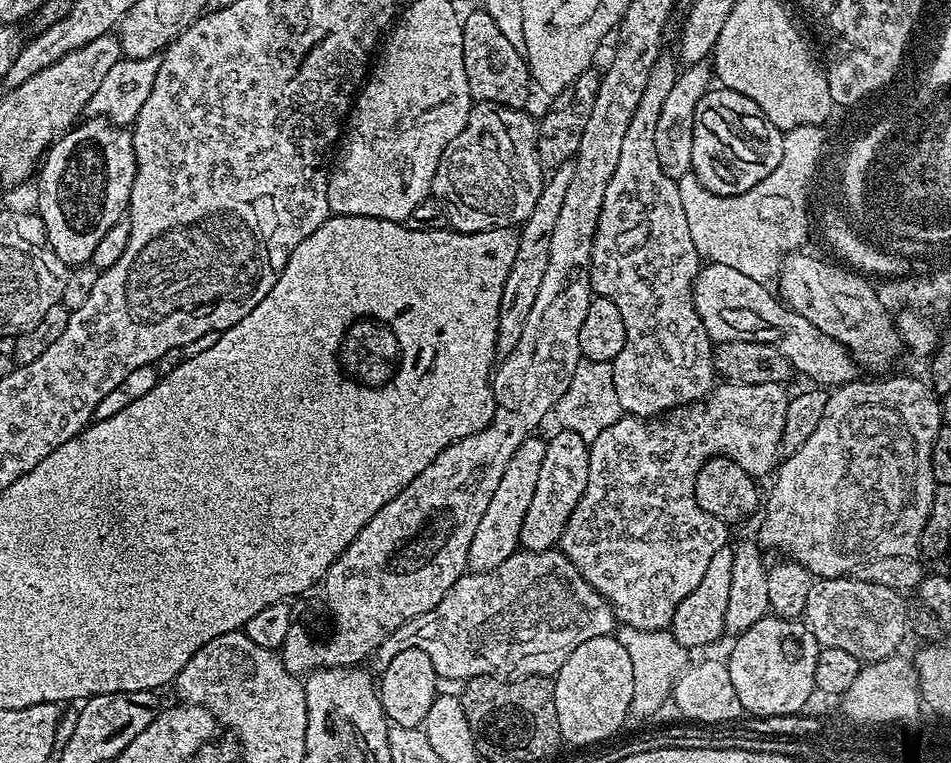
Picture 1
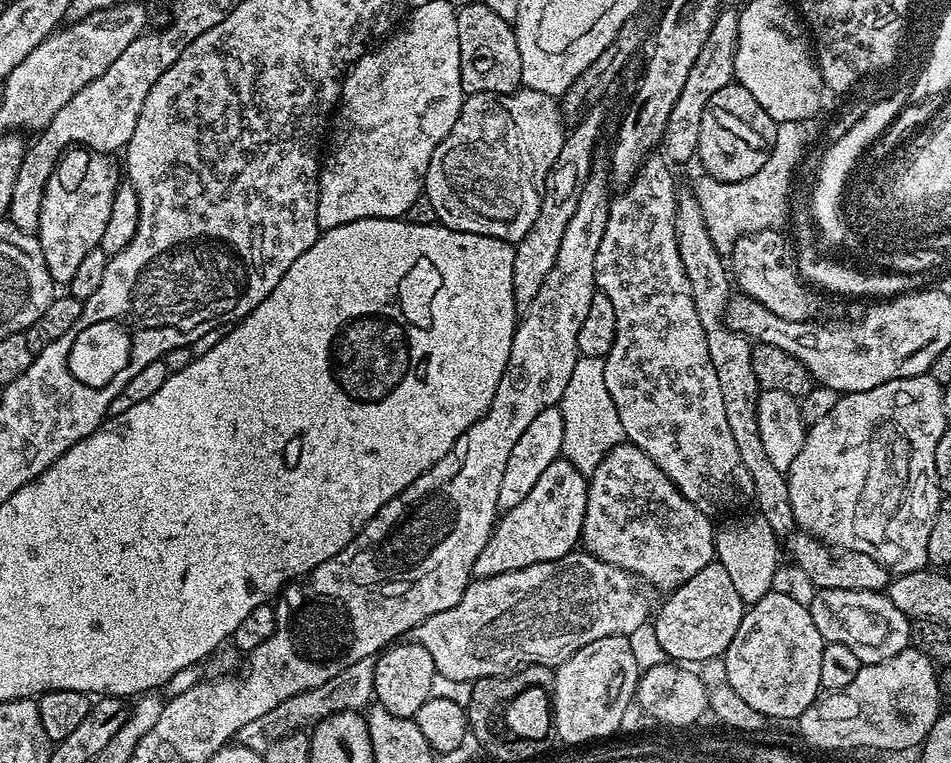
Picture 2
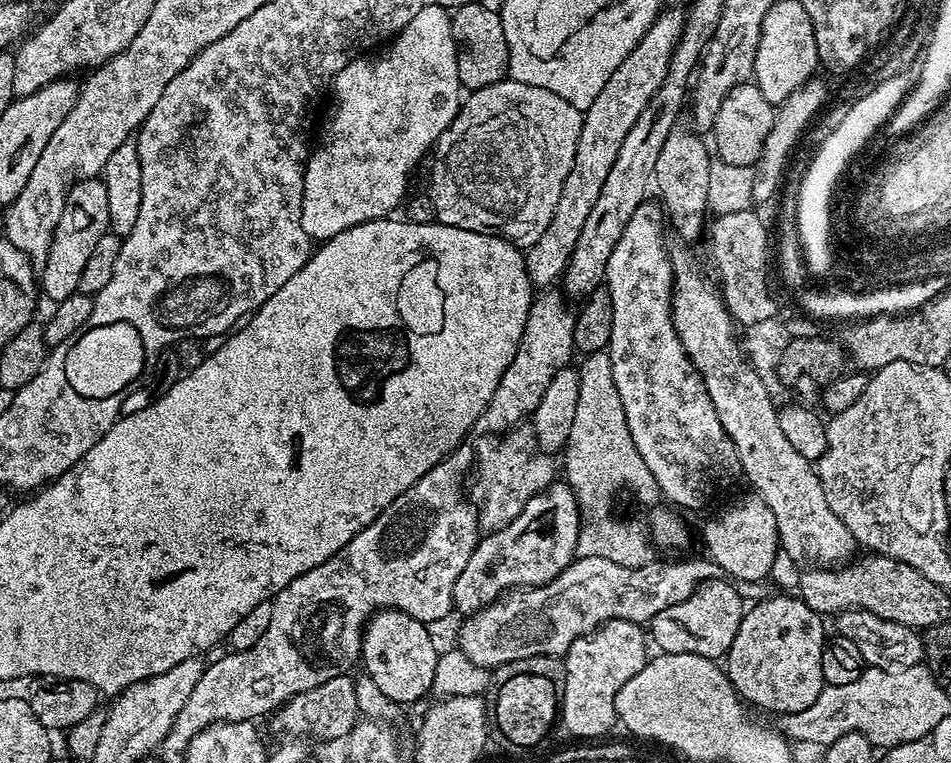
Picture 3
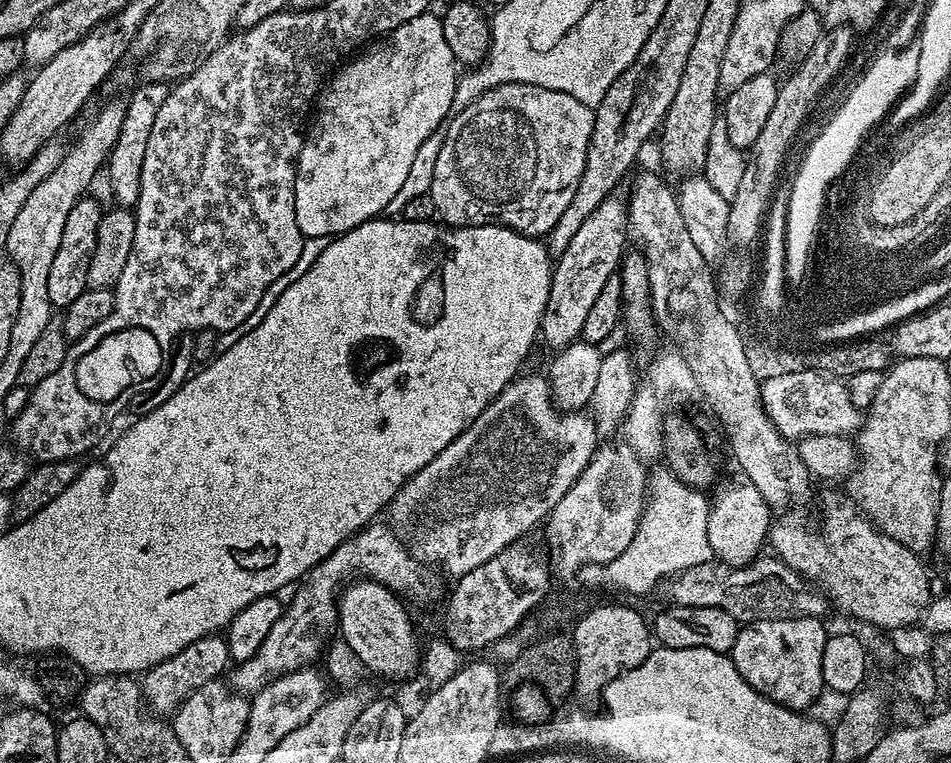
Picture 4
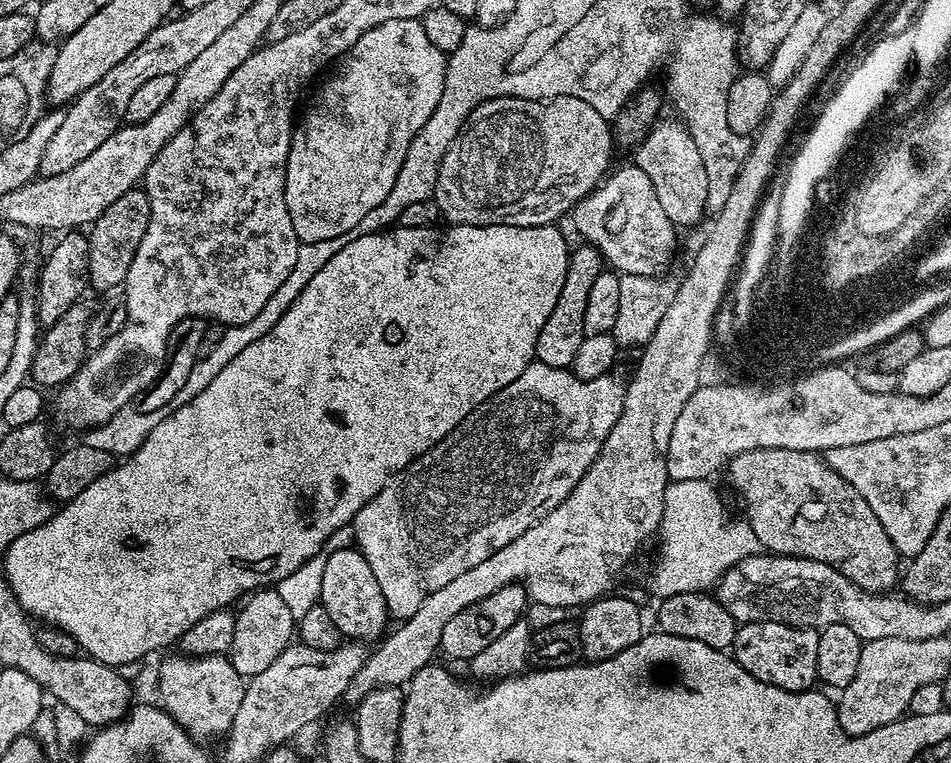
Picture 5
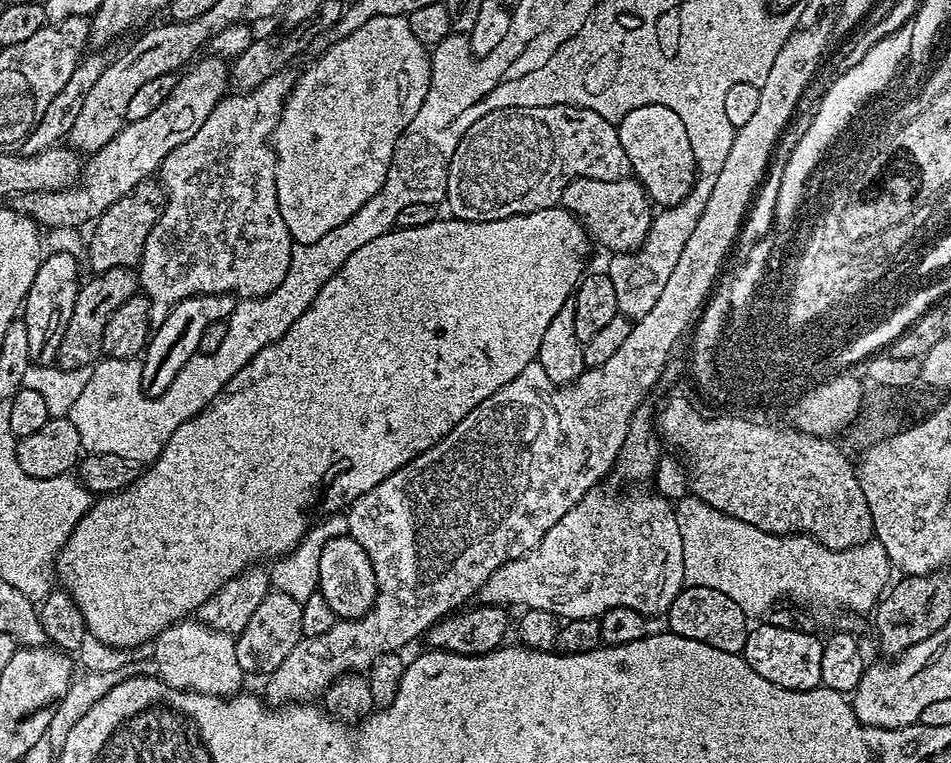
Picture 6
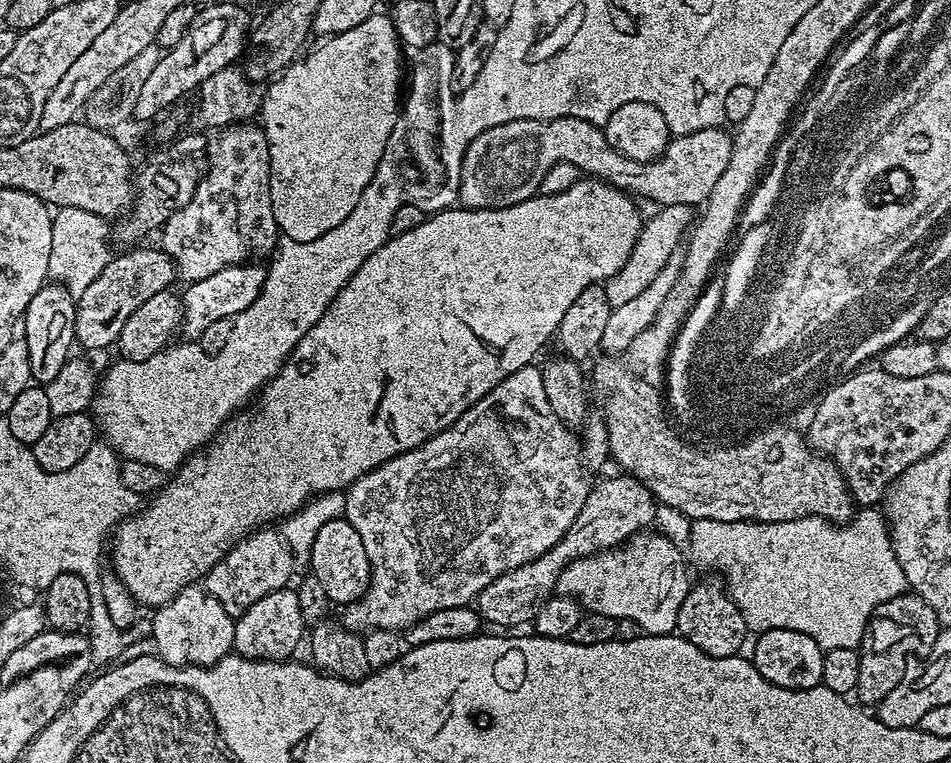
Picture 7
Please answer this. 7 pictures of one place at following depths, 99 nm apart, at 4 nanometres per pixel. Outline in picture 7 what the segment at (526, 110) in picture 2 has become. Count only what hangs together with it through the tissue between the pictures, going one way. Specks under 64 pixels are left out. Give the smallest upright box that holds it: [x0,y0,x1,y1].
[459,118,733,208]

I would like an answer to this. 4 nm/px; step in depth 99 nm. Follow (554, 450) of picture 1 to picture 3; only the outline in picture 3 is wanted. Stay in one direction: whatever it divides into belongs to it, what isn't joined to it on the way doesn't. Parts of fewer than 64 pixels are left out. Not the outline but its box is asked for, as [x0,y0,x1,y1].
[452,482,580,614]

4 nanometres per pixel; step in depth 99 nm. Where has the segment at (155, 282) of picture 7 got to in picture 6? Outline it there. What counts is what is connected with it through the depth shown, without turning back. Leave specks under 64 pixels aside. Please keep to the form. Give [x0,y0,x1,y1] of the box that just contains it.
[56,268,138,370]

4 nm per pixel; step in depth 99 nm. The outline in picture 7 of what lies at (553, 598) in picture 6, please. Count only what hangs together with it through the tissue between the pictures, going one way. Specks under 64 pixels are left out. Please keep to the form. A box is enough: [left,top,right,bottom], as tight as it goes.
[555,530,690,636]

